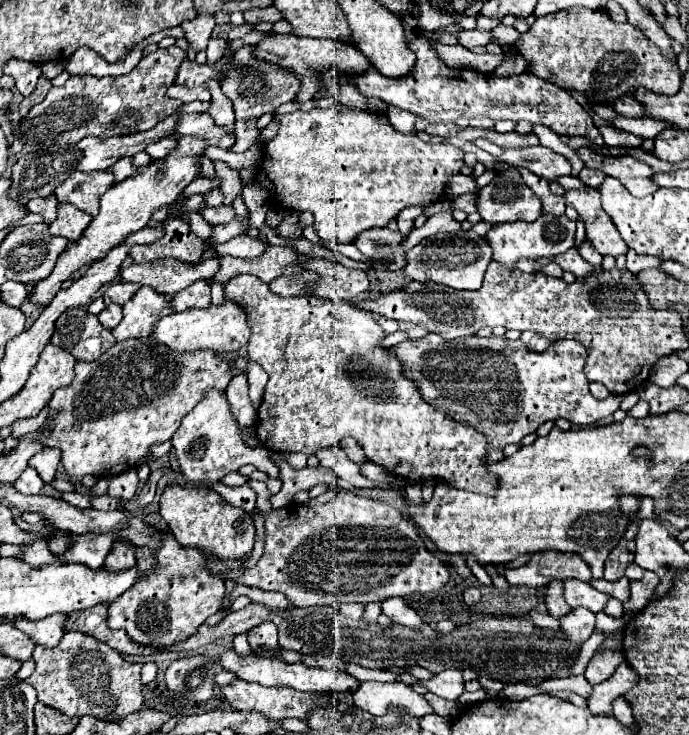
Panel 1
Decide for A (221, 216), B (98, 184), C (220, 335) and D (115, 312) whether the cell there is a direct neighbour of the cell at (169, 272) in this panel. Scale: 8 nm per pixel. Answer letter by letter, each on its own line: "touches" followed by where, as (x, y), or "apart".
A: apart
B: apart
C: apart
D: apart

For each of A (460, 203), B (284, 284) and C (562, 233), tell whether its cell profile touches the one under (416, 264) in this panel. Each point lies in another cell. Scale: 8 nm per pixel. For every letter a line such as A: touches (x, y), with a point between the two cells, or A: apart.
A: apart
B: apart
C: touches (491, 247)

